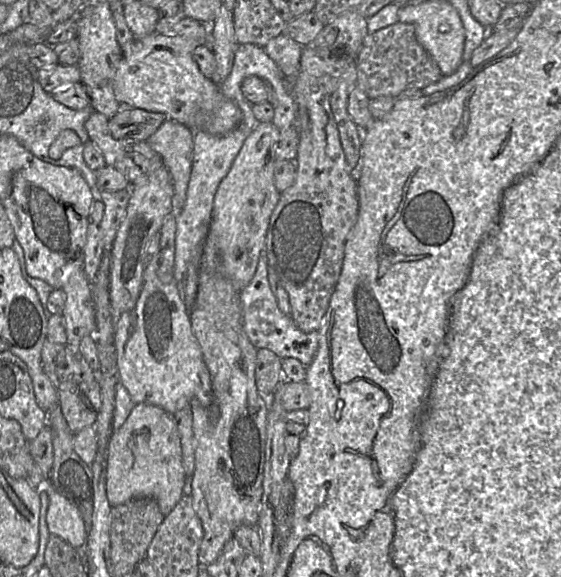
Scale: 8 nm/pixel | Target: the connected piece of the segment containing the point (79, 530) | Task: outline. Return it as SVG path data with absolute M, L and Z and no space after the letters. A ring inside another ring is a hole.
M43 478L37 491L48 494L46 522L49 532L73 547L80 548L86 540L86 528L76 505L61 495L48 478Z

